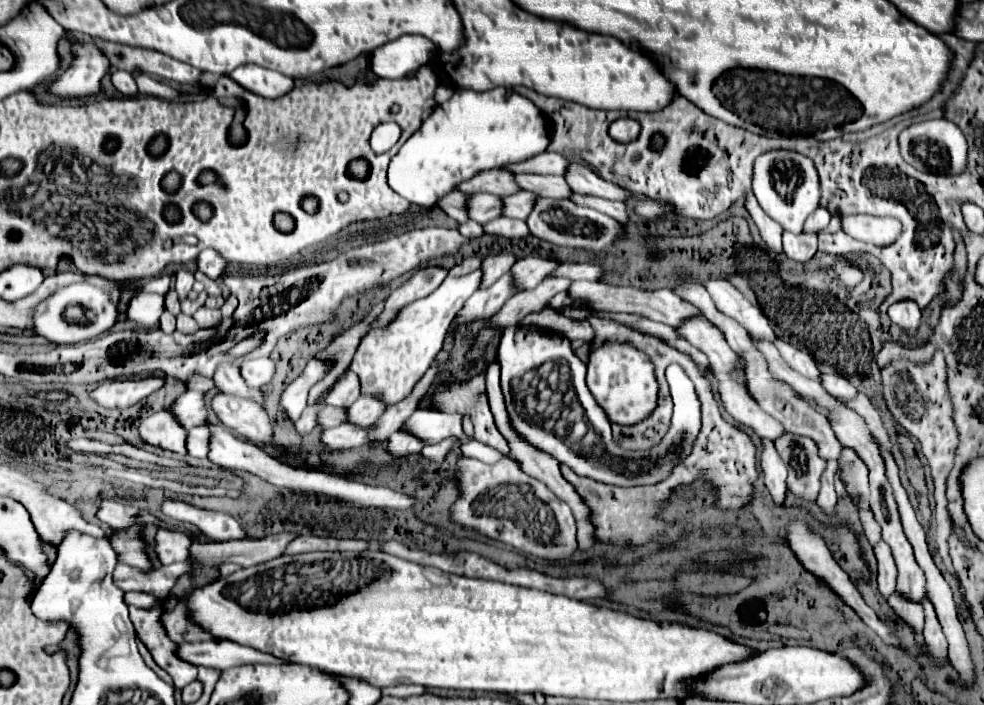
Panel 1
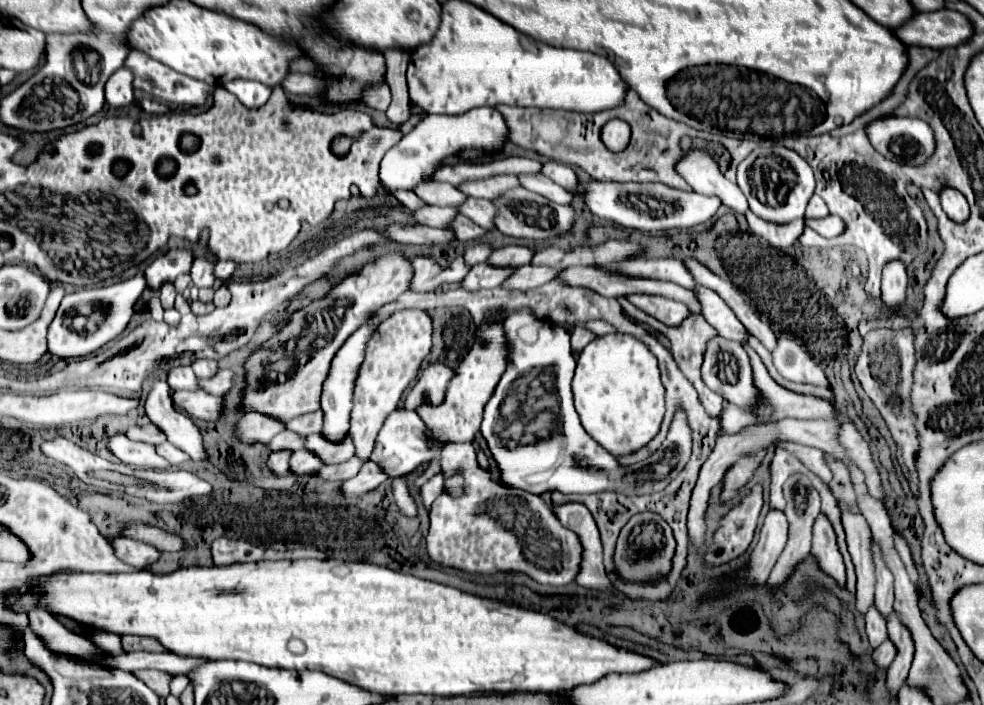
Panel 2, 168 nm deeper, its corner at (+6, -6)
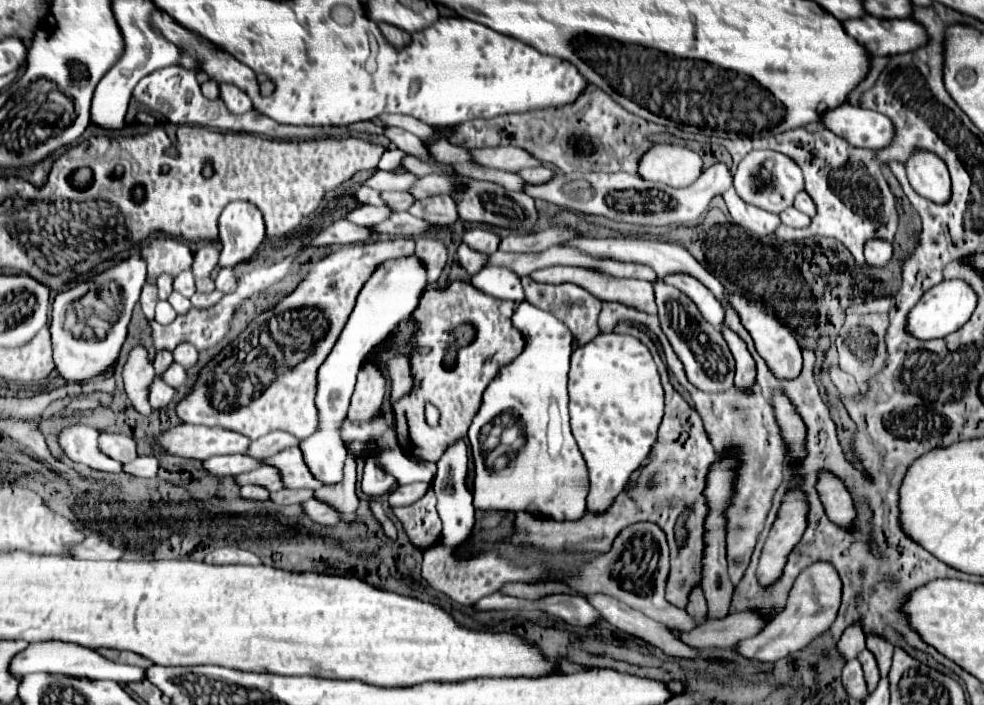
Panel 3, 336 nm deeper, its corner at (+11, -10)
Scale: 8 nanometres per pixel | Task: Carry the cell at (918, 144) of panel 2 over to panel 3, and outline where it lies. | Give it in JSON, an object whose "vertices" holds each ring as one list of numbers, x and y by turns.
{"vertices":[[845,102,845,106,837,106,835,110,827,110,821,124,833,134,845,138,849,144,871,150,885,148,893,138,893,124,887,116,849,102]]}

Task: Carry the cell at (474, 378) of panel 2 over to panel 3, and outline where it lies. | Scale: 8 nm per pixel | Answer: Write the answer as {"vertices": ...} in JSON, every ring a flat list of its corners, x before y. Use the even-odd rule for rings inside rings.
{"vertices":[[461,280,451,282,445,290,427,288,423,292,419,306,411,314,415,332,411,334,409,342,411,346,421,348,421,352,413,352,409,358,411,376,415,378,415,386,411,390,413,394,393,402,397,442,403,450,427,462,437,462,451,442,467,436,487,384,495,378,501,366,509,364,519,352,523,352,525,340,511,324,511,316,517,306,519,302,491,298,469,282],[465,322,475,328,475,340,469,346,459,348,453,368,447,368,443,366,444,340,450,339,454,328],[425,404,433,404,439,410,437,426,429,426,425,422]]}

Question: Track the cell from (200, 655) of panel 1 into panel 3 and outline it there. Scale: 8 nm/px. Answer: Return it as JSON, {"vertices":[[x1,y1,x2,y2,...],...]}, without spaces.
{"vertices":[[39,642,29,644,27,650,21,652,21,678,33,672,47,672,47,674,65,674,75,678,91,678,91,680,115,680,119,684,127,682,139,682,145,678,145,668,139,666,127,666,113,660,107,660,99,656,95,650,69,644,69,642]]}

